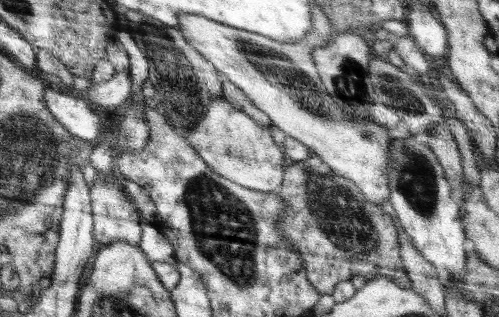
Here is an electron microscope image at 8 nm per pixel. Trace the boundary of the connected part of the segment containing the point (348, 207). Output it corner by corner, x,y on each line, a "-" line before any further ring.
312,154
305,160
287,162
276,193
286,203
286,211
278,218
276,229
298,250
304,262
306,277
320,295
331,294
340,282
349,281
355,275
364,276
367,281
387,277
400,287
411,288
410,278
400,257
397,222
380,205
367,202
353,181
335,174
319,156

